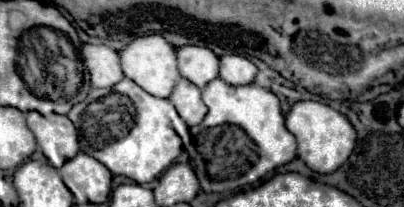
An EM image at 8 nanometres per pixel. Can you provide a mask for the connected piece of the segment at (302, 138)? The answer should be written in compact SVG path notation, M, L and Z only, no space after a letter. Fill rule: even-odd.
M312 100L296 102L292 110L286 114L286 128L298 140L298 158L304 160L308 168L322 174L338 170L348 160L356 144L356 130L348 122L348 118L322 102Z

